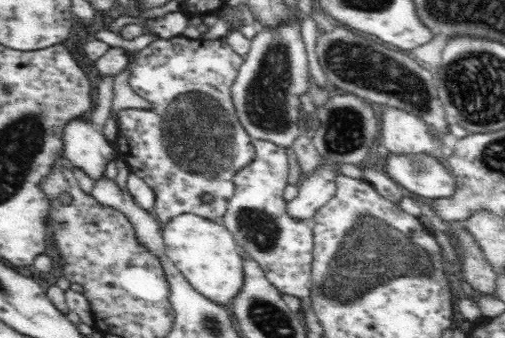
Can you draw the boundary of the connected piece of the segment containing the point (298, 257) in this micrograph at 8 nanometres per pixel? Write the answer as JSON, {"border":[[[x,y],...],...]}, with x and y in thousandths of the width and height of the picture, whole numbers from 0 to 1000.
{"border":[[[503,411],[505,473],[465,512],[463,577],[450,604],[444,666],[457,683],[481,754],[505,766],[533,834],[562,873],[616,879],[622,698],[618,651],[582,651],[566,627],[560,562],[572,527],[566,438],[521,411]]]}

